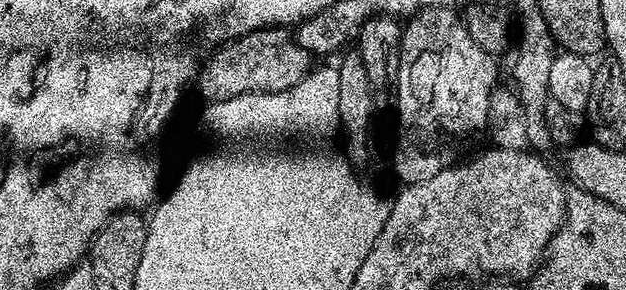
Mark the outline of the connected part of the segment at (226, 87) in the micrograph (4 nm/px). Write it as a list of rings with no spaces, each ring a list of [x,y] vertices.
[[[264,27],[211,52],[201,66],[198,88],[208,103],[230,101],[230,97],[242,97],[247,91],[285,91],[298,85],[313,67],[314,57],[285,28]]]

